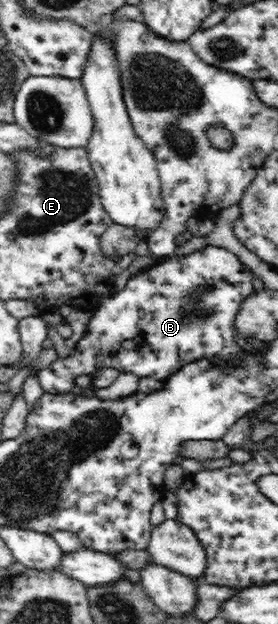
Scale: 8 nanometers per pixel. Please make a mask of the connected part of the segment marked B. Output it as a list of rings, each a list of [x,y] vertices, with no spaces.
[[[212,244],[203,245],[192,255],[172,257],[156,267],[142,269],[142,273],[127,281],[124,289],[108,293],[91,309],[92,316],[82,337],[65,358],[56,358],[48,365],[48,369],[37,371],[40,387],[52,395],[73,393],[77,391],[74,382],[77,377],[93,376],[96,371],[106,367],[121,374],[131,373],[138,378],[165,381],[182,366],[200,358],[208,358],[209,361],[220,358],[223,361],[219,355],[228,355],[232,359],[232,355],[238,351],[238,345],[234,343],[230,331],[234,331],[235,315],[242,301],[255,289],[252,277],[252,270],[234,252]]]

